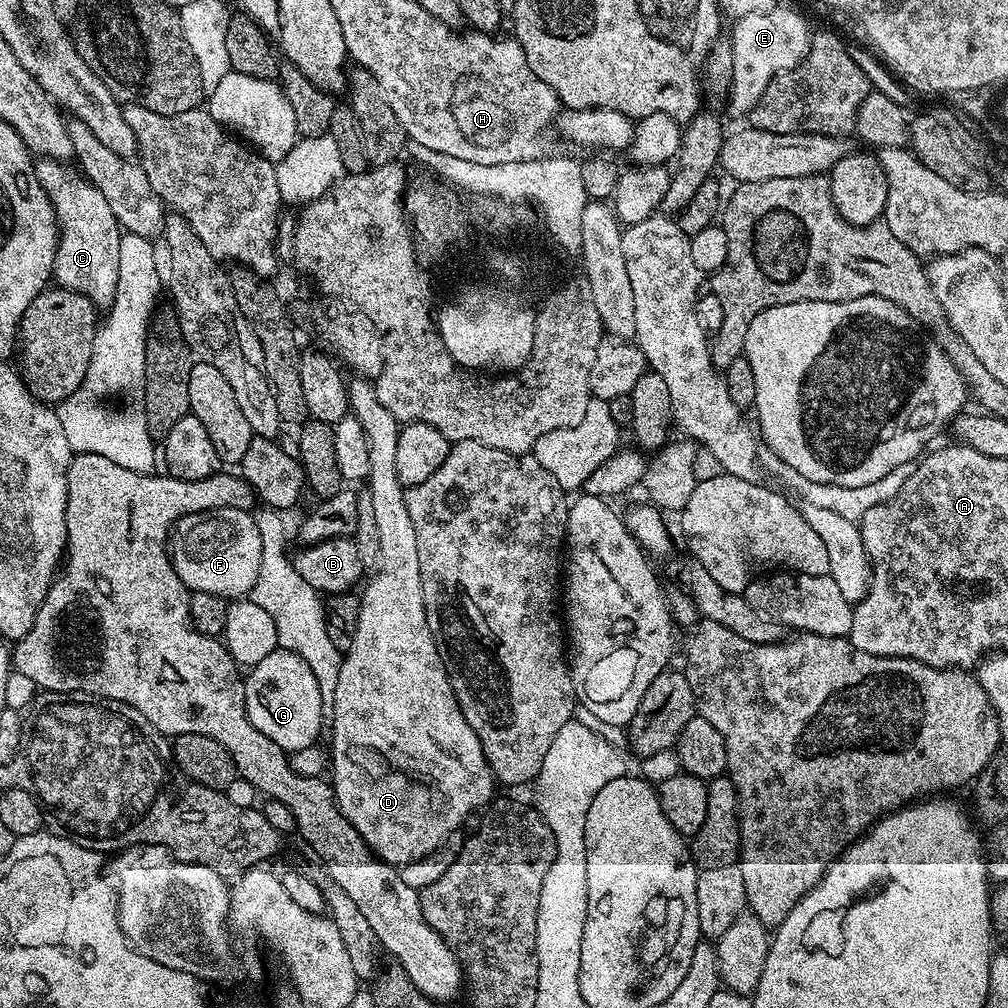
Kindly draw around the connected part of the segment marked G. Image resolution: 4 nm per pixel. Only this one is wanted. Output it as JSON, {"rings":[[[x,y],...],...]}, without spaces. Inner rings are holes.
{"rings":[[[281,647],[266,655],[247,673],[244,681],[244,709],[253,726],[262,730],[270,742],[289,754],[316,744],[320,727],[326,724],[322,696],[314,672],[297,652],[288,652]]]}

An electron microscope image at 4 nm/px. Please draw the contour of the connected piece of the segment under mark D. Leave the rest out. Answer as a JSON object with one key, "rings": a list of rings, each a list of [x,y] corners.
{"rings":[[[356,378],[351,381],[348,385],[348,406],[351,412],[351,415],[356,416],[358,422],[361,423],[361,426],[364,427],[364,436],[368,439],[368,448],[369,448],[369,462],[366,469],[366,491],[370,494],[370,503],[374,505],[374,522],[378,526],[378,543],[379,549],[378,554],[380,555],[380,563],[378,567],[371,573],[372,581],[369,582],[368,585],[365,583],[363,585],[364,592],[361,591],[359,593],[360,598],[360,609],[358,610],[358,626],[354,630],[354,638],[350,642],[350,650],[346,653],[343,653],[340,669],[338,670],[338,686],[334,689],[334,714],[330,718],[330,728],[332,724],[332,748],[330,747],[330,783],[332,789],[334,790],[334,794],[336,795],[336,805],[342,810],[342,814],[345,816],[347,820],[349,820],[352,825],[358,830],[358,834],[362,837],[365,842],[368,843],[369,849],[379,859],[383,860],[386,864],[391,864],[393,866],[403,866],[406,864],[414,863],[416,860],[420,860],[425,856],[430,855],[436,849],[440,847],[441,844],[444,843],[444,840],[450,835],[452,832],[457,831],[461,827],[459,825],[463,822],[464,819],[467,818],[471,812],[476,812],[480,807],[483,806],[484,803],[487,802],[488,799],[491,801],[493,799],[492,796],[492,784],[494,785],[494,777],[492,774],[492,767],[488,765],[488,759],[484,756],[484,751],[482,750],[482,742],[478,738],[478,734],[474,734],[474,730],[470,730],[470,724],[466,722],[466,718],[462,714],[462,710],[460,709],[460,703],[456,701],[456,695],[452,692],[452,679],[448,676],[448,669],[444,667],[444,660],[440,657],[440,651],[436,648],[436,640],[432,637],[432,631],[430,630],[430,626],[426,622],[426,606],[424,605],[424,599],[422,598],[422,574],[420,573],[420,567],[418,566],[418,538],[414,538],[414,522],[410,522],[410,510],[406,506],[406,498],[404,497],[406,491],[406,485],[398,478],[398,469],[394,463],[394,454],[398,451],[398,434],[401,430],[401,425],[396,421],[394,417],[390,414],[390,410],[386,410],[386,406],[382,406],[382,402],[378,402],[378,394],[376,393],[375,387],[369,381],[363,378]]]}

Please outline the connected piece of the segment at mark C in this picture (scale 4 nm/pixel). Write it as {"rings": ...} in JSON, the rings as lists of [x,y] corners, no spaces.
{"rings":[[[47,158],[37,159],[35,165],[38,182],[55,206],[56,218],[60,225],[60,241],[56,247],[52,267],[55,283],[61,288],[69,288],[90,298],[90,302],[95,304],[97,309],[111,308],[118,290],[118,246],[122,235],[120,224],[114,218],[114,210],[110,210],[102,190],[95,188],[75,167],[67,168],[69,166],[67,163]]]}

